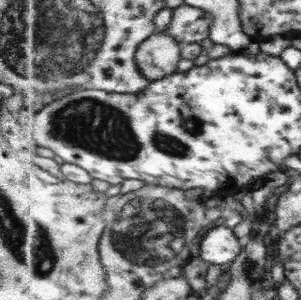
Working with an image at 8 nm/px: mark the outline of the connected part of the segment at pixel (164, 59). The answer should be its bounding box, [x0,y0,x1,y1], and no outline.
[137,32,181,82]

